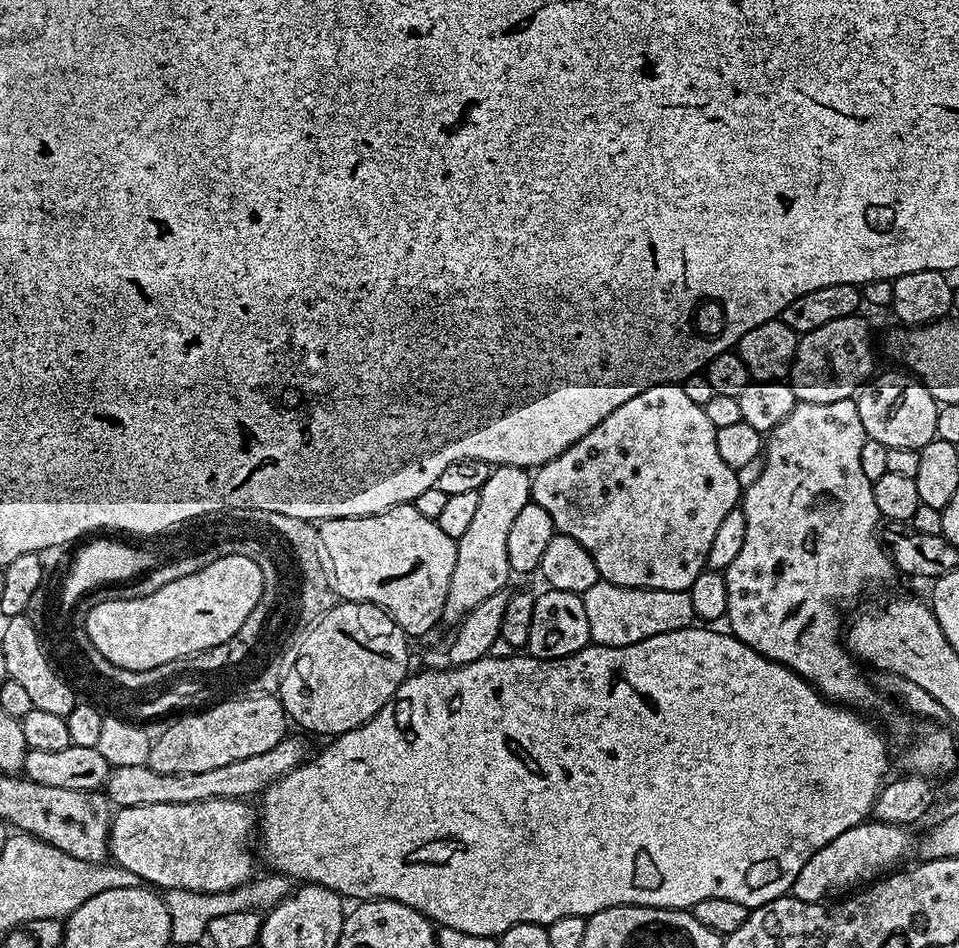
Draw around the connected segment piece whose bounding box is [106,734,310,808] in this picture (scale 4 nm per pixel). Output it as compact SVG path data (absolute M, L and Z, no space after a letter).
M289 734L262 754L254 754L250 758L241 758L239 762L229 762L227 766L217 766L214 770L198 770L197 772L179 772L178 774L162 774L149 768L147 764L140 766L113 767L108 773L106 795L116 808L129 808L143 804L185 804L186 802L206 802L226 798L227 800L244 800L257 797L275 782L281 780L290 770L309 759L308 744L303 735Z

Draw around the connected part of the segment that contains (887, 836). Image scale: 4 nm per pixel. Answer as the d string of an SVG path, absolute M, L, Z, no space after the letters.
M877 820L865 822L847 828L834 842L826 842L822 850L818 850L798 870L798 878L794 878L791 895L802 902L823 904L829 898L840 898L881 879L891 873L896 864L908 852L908 836L899 824L882 824Z

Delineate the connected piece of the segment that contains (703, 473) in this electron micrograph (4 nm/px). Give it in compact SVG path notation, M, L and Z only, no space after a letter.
M683 383L650 386L642 390L642 394L634 394L630 402L622 402L622 406L614 410L614 414L606 414L606 418L602 418L602 422L598 422L598 426L594 426L594 430L586 434L586 438L578 438L578 442L574 442L570 450L535 469L532 476L532 500L542 506L546 514L550 514L559 535L574 538L574 542L582 542L590 558L594 558L594 566L598 566L601 580L627 588L687 592L694 578L698 578L698 574L705 571L710 542L714 542L714 534L718 531L718 526L722 526L722 518L726 518L726 514L737 508L742 500L742 489L738 484L736 469L726 466L726 462L722 462L722 457L718 454L716 430L714 426L710 426L710 418L706 418L704 408L687 396Z

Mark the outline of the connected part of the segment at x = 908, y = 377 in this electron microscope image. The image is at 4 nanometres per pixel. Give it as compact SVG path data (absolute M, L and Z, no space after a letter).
M907 371L888 372L885 376L877 375L869 379L859 389L855 397L858 406L858 418L862 418L862 426L867 439L882 442L882 446L890 448L925 448L931 440L936 439L938 426L938 405L936 399L926 390L915 376Z

